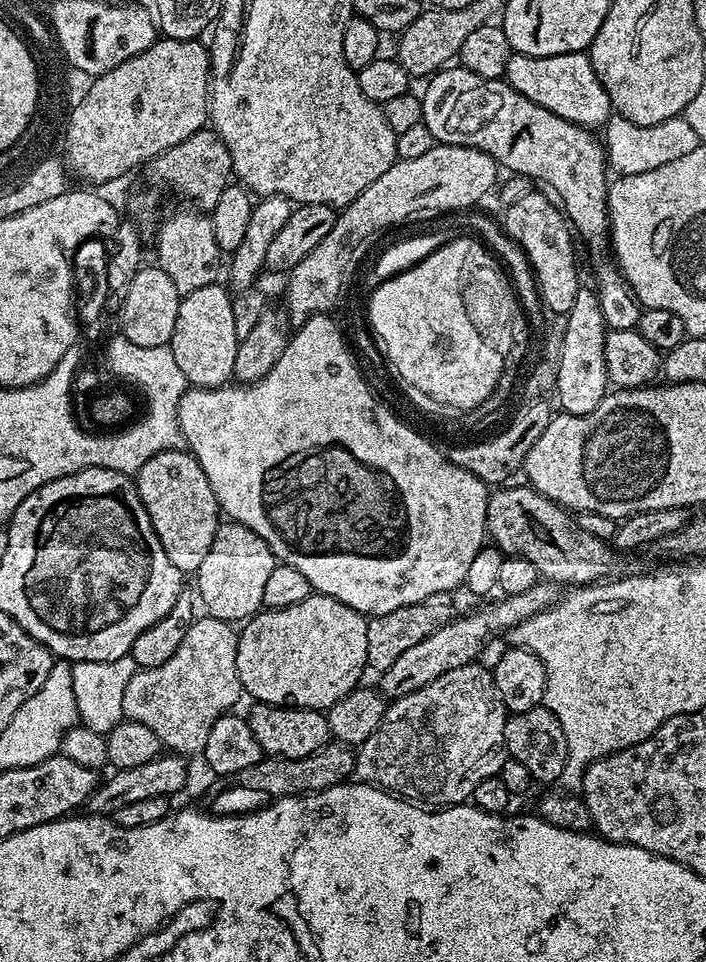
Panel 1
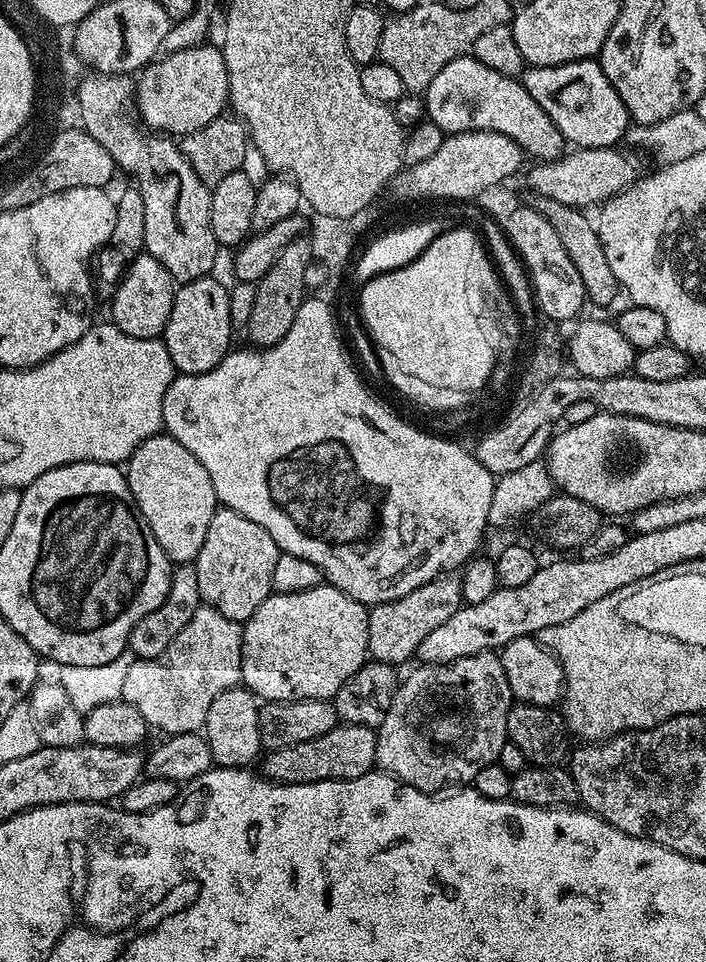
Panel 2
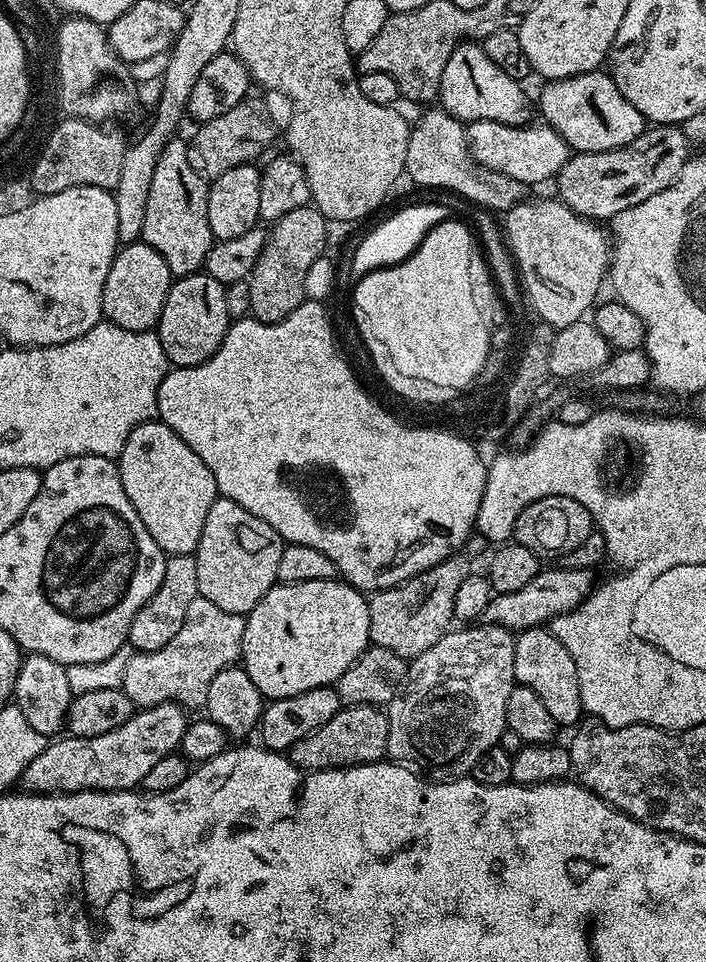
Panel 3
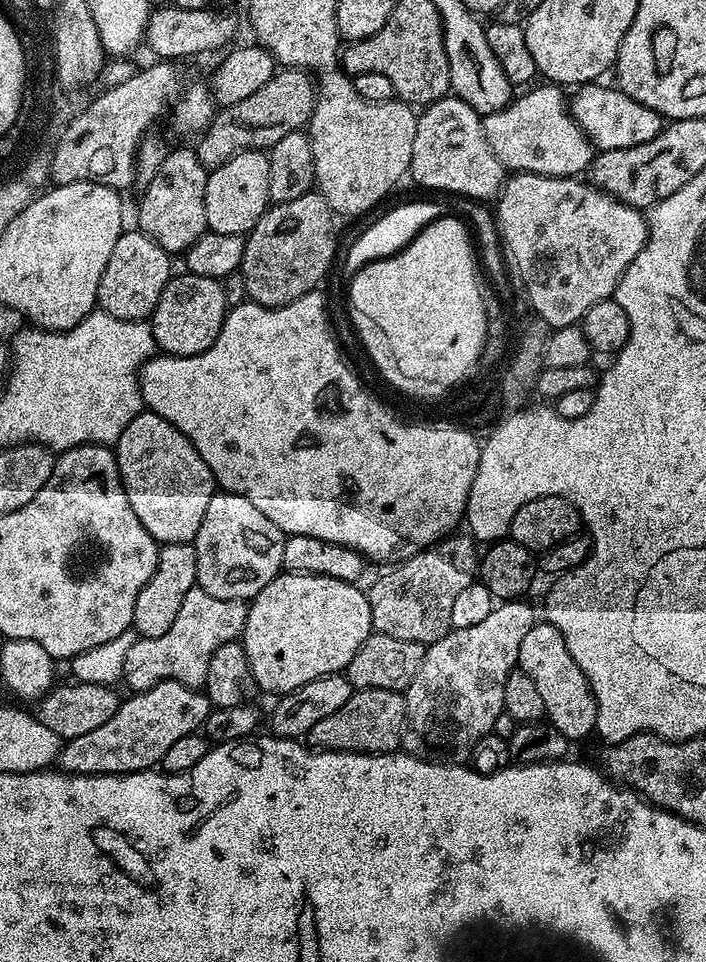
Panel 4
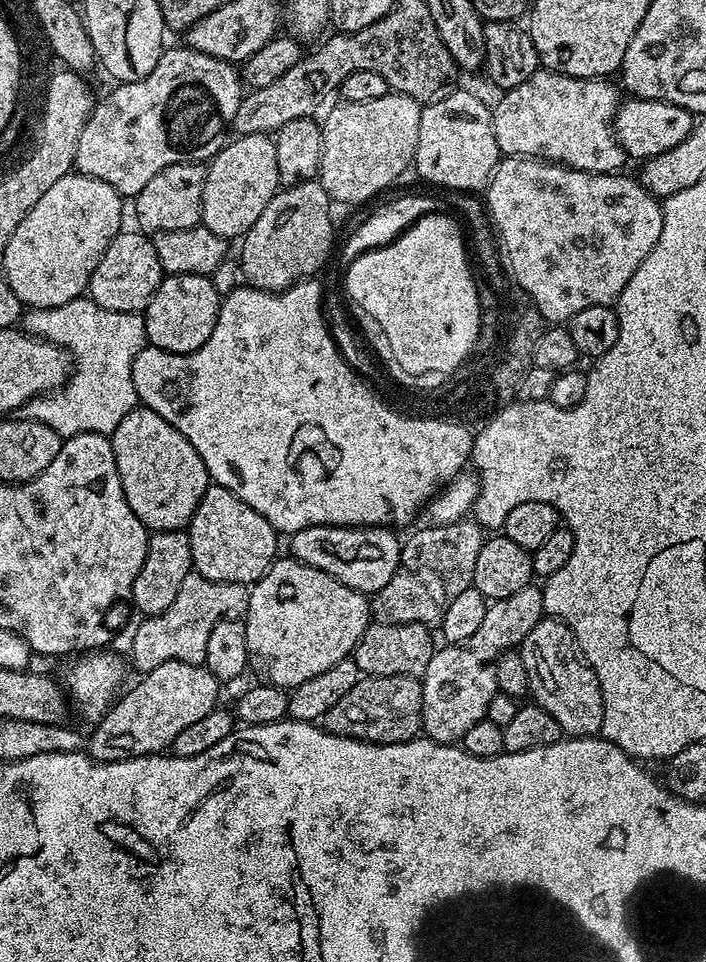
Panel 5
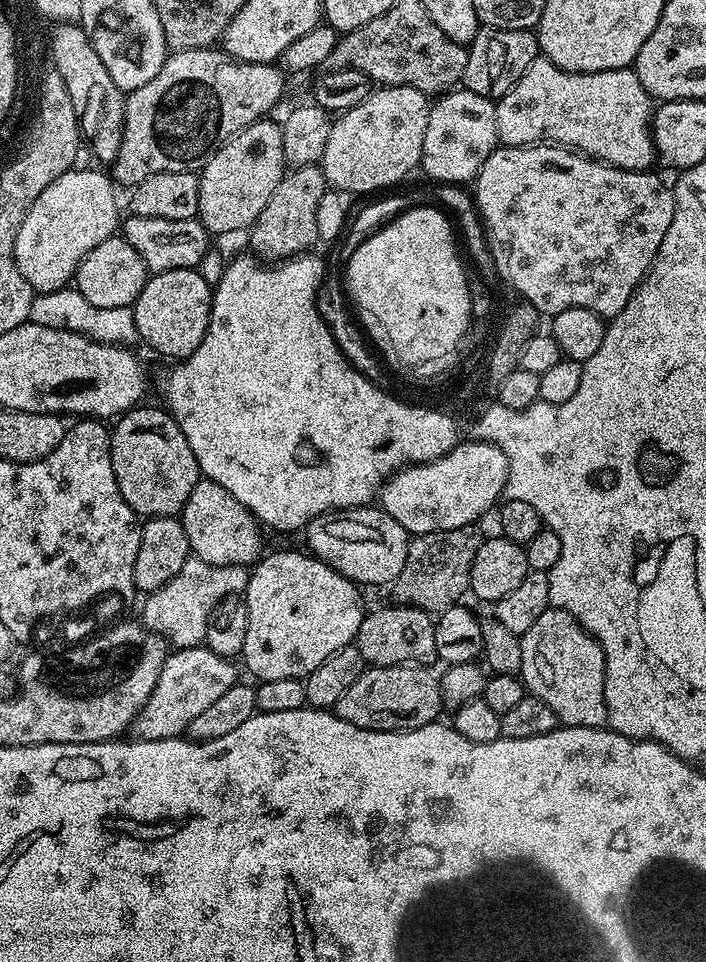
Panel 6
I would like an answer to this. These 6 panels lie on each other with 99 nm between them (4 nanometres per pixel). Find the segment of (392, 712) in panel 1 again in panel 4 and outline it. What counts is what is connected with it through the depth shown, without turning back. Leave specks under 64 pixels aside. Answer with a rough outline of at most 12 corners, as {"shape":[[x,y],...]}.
{"shape":[[521,598],[425,647],[409,756],[464,762],[538,623]]}

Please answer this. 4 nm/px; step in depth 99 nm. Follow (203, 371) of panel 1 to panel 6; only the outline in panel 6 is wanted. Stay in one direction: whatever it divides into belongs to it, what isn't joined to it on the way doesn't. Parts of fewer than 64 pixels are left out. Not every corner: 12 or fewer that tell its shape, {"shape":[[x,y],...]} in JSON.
{"shape":[[199,270],[149,275],[131,310],[136,334],[186,359],[210,322]]}

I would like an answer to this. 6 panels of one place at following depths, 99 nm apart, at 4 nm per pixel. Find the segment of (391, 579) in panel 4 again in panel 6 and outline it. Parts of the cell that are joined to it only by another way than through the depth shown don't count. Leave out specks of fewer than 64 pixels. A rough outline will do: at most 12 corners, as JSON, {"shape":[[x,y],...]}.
{"shape":[[479,527],[412,536],[401,605],[439,614],[463,592]]}

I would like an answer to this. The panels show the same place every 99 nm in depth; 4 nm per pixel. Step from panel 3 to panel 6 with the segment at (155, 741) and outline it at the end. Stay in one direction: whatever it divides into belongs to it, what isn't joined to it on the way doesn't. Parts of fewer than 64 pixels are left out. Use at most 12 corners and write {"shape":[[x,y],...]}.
{"shape":[[177,648],[130,729],[175,740],[238,683],[227,656]]}

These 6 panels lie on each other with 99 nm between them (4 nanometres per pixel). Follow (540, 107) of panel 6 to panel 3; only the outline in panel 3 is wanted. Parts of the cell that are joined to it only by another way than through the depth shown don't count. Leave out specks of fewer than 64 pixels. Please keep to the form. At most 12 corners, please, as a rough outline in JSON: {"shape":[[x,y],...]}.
{"shape":[[468,124],[477,164],[526,186],[566,166],[548,124]]}

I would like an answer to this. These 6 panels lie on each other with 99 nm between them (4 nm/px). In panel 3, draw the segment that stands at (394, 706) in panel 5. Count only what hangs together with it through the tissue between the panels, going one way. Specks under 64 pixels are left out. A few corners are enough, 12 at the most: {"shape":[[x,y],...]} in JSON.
{"shape":[[341,707],[286,755],[305,772],[378,764],[388,714]]}

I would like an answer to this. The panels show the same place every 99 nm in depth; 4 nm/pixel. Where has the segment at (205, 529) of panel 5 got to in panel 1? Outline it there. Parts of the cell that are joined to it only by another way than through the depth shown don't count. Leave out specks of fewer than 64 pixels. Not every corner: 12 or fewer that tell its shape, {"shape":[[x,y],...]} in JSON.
{"shape":[[221,523],[194,574],[203,611],[251,620],[277,562],[254,530]]}

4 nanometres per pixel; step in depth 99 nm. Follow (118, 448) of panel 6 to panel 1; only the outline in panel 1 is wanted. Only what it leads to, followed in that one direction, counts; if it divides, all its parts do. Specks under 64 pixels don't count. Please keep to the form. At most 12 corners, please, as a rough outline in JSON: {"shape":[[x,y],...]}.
{"shape":[[187,450],[134,483],[166,558],[195,574],[222,523]]}

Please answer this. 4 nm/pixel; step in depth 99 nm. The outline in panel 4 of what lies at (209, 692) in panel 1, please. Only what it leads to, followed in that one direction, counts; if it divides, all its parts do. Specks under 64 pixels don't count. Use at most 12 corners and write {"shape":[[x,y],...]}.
{"shape":[[199,586],[158,638],[127,651],[133,693],[200,688],[214,650],[244,634],[248,604]]}

